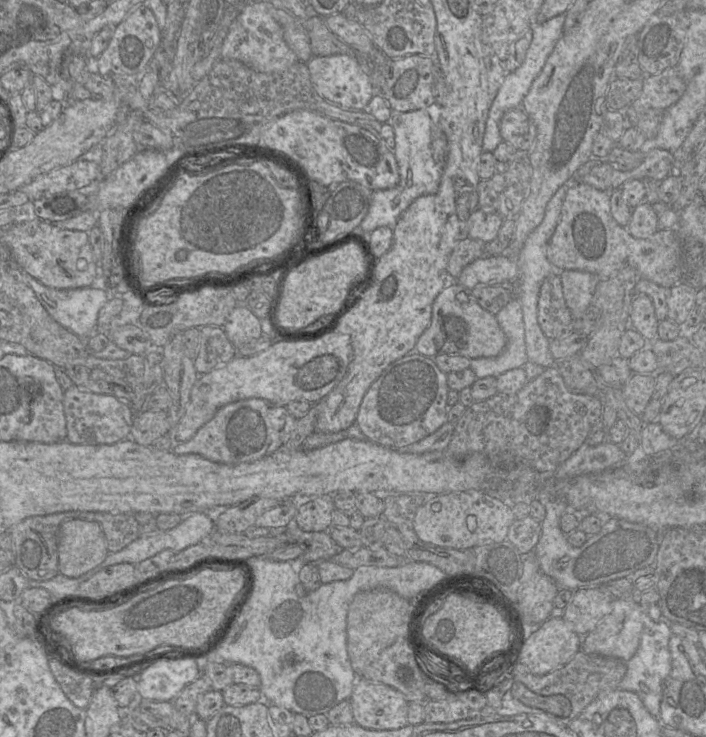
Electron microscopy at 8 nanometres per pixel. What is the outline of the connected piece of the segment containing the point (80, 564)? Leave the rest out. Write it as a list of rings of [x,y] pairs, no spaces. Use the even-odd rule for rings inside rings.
[[[80,519],[67,520],[58,531],[59,573],[78,578],[100,565],[109,551],[99,523]]]

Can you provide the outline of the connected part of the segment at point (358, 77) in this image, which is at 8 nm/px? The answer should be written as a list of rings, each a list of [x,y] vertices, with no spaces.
[[[350,54],[313,56],[307,63],[307,67],[316,92],[339,107],[363,110],[374,96],[374,89],[368,76],[361,70],[356,59]]]

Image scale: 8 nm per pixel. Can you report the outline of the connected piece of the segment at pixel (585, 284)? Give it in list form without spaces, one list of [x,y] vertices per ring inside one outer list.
[[[579,270],[558,272],[560,272],[566,304],[573,318],[579,318],[590,306],[600,278],[595,274]]]

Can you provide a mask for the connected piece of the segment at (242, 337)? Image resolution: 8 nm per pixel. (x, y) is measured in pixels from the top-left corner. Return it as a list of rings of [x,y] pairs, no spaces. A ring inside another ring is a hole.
[[[238,304],[229,314],[223,329],[235,348],[262,336],[261,320],[245,304]]]

